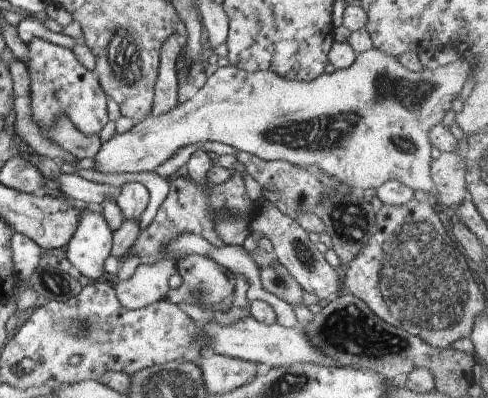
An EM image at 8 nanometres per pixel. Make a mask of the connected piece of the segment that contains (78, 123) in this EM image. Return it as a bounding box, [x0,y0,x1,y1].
[25,37,108,135]

